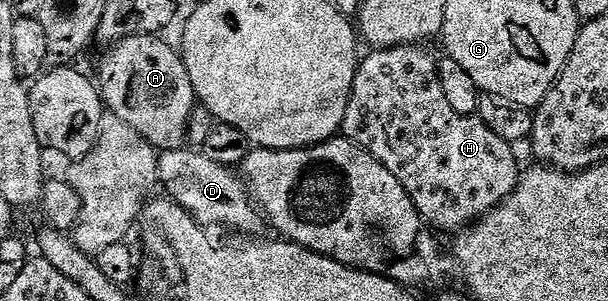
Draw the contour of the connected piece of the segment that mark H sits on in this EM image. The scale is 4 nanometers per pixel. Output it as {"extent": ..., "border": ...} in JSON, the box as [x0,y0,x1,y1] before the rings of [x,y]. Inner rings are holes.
{"extent":[341,45,520,233],"border":[[[422,45],[385,47],[383,49],[371,50],[369,53],[371,55],[367,59],[365,56],[359,62],[358,72],[354,78],[352,93],[350,94],[350,104],[344,113],[341,134],[349,139],[351,143],[355,143],[356,146],[364,148],[372,157],[376,157],[376,161],[380,161],[380,165],[384,165],[384,169],[388,169],[388,173],[392,173],[392,177],[396,177],[396,181],[400,181],[400,185],[404,185],[408,197],[412,197],[412,205],[416,205],[416,209],[422,214],[423,220],[431,228],[437,229],[439,232],[454,231],[453,233],[458,233],[477,223],[478,220],[484,218],[490,211],[495,211],[518,188],[520,166],[515,158],[512,157],[510,144],[502,140],[496,133],[489,131],[481,119],[472,115],[458,115],[456,109],[452,109],[452,105],[448,105],[448,97],[444,97],[442,79],[438,76],[439,60],[437,58],[433,59],[422,48]]]}

